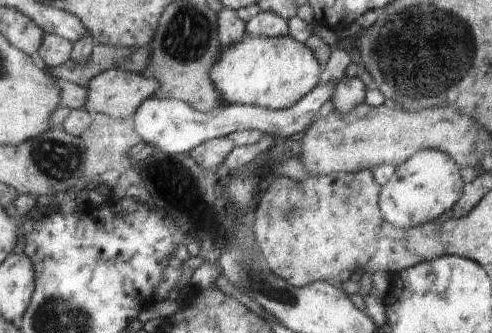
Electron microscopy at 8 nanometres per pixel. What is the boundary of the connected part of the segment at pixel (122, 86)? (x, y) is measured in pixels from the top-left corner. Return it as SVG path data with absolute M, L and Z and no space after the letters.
M111 68L90 79L83 109L91 114L105 113L105 115L117 119L132 117L147 98L154 96L158 87L159 82L156 78L147 78L135 72Z

